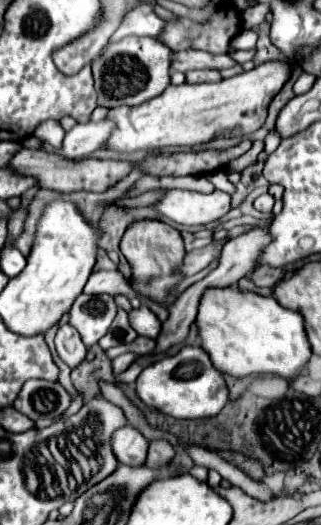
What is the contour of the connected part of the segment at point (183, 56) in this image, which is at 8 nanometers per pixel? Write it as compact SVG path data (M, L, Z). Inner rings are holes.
M186 49L186 51L178 51L172 53L172 69L186 73L190 69L226 69L226 67L234 67L236 61L228 55L214 55L208 51L198 51L198 49Z

